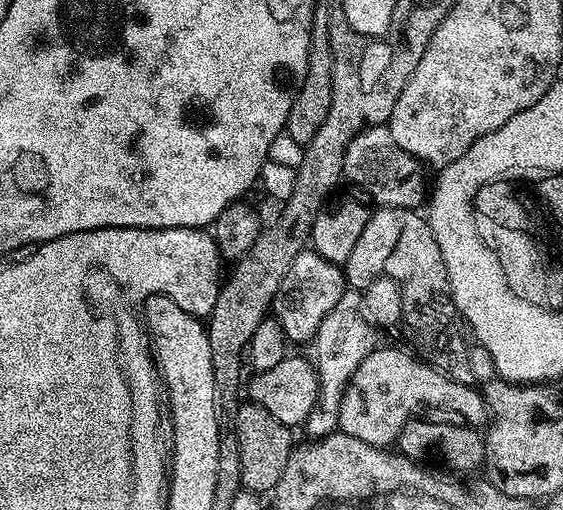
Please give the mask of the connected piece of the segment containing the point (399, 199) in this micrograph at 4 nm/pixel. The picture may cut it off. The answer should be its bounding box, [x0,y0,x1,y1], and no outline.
[343,125,425,210]

